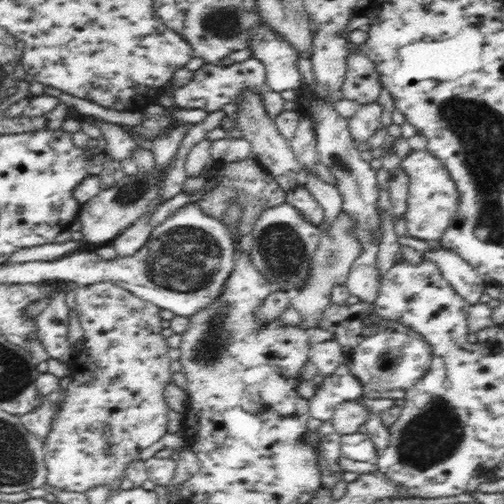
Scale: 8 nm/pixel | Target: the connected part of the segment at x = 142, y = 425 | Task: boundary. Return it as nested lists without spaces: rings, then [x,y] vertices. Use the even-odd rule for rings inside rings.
[[[96,282],[96,284],[88,284],[88,286],[79,286],[76,290],[76,314],[80,321],[81,328],[84,331],[84,348],[75,354],[76,364],[78,364],[78,372],[70,375],[72,382],[68,384],[66,396],[60,398],[61,401],[55,406],[55,418],[53,419],[52,429],[48,434],[47,440],[44,442],[46,450],[45,458],[47,465],[47,485],[52,486],[60,491],[70,492],[86,492],[98,486],[115,486],[126,476],[126,469],[129,464],[139,460],[138,455],[142,450],[159,442],[168,433],[168,412],[170,408],[162,395],[167,384],[172,382],[170,373],[170,359],[168,359],[168,345],[162,335],[164,319],[160,316],[161,309],[151,302],[146,302],[132,294],[128,290],[124,290],[111,282]]]

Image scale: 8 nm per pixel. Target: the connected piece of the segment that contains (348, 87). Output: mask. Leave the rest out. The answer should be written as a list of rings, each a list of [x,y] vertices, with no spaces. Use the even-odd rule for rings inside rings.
[[[359,50],[349,52],[347,56],[347,72],[341,86],[344,98],[354,100],[360,105],[377,102],[380,94],[381,82],[375,72],[374,63],[370,56]]]

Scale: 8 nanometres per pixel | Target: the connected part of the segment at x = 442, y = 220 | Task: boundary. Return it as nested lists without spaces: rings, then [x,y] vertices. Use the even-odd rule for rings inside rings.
[[[427,149],[411,151],[400,160],[400,169],[408,176],[408,200],[405,213],[407,231],[420,240],[441,240],[460,206],[460,195],[456,183],[440,162]]]

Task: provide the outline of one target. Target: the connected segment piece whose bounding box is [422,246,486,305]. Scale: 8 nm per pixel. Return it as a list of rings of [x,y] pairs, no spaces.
[[[443,246],[439,249],[423,251],[422,256],[431,260],[440,269],[444,280],[447,280],[466,302],[471,305],[478,303],[486,283],[471,264]]]

